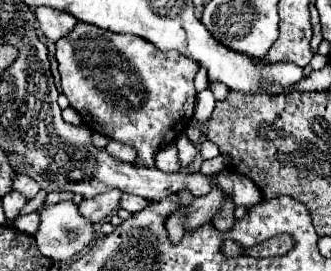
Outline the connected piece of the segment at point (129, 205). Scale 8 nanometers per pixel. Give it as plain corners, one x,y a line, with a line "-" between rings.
123,193
123,197
121,197
121,207
123,209
127,209
129,213
137,213
137,211
141,211
143,207
147,207
147,199
141,199
141,197
137,197
137,195
129,195
129,193

